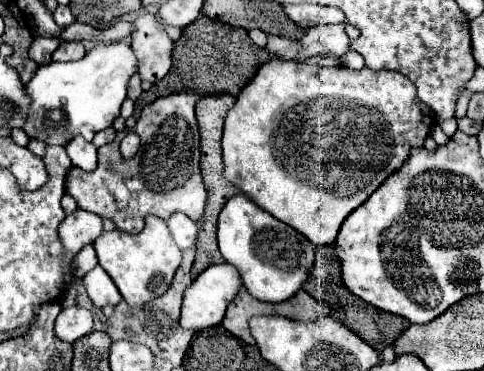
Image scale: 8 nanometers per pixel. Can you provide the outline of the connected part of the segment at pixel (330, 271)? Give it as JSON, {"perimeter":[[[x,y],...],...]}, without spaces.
{"perimeter":[[[333,245],[317,249],[317,263],[311,271],[311,275],[307,277],[307,281],[303,283],[303,289],[311,295],[315,295],[321,303],[325,303],[331,311],[331,317],[337,319],[339,323],[343,323],[345,327],[349,327],[351,331],[355,331],[363,341],[367,341],[371,347],[375,347],[379,353],[391,345],[411,323],[405,321],[405,317],[395,317],[389,313],[383,313],[381,309],[365,303],[363,299],[359,299],[357,295],[353,295],[341,281],[341,265],[337,259],[337,253],[333,249]]]}

